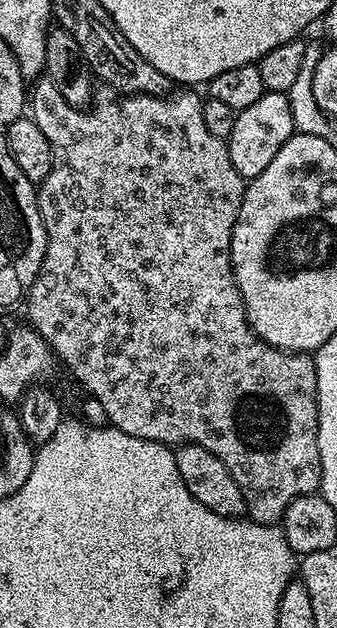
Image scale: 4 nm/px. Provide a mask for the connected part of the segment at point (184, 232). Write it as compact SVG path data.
M51 80L34 81L29 92L29 115L45 133L49 150L53 150L53 166L49 178L37 188L47 245L37 278L27 291L25 309L31 319L28 320L30 327L41 334L58 363L71 371L90 399L101 402L101 410L105 410L110 427L133 434L133 438L145 438L158 444L205 446L205 450L217 454L217 458L225 462L229 474L233 474L243 495L246 515L256 524L278 525L288 504L299 496L310 496L319 491L321 450L317 450L317 370L308 353L282 352L280 348L266 344L249 326L231 265L233 226L241 210L245 181L229 158L224 137L209 134L203 117L203 100L195 92L198 91L175 90L165 96L120 95L115 98L119 100L96 99L90 110L84 110L65 102L61 90L57 90Z

